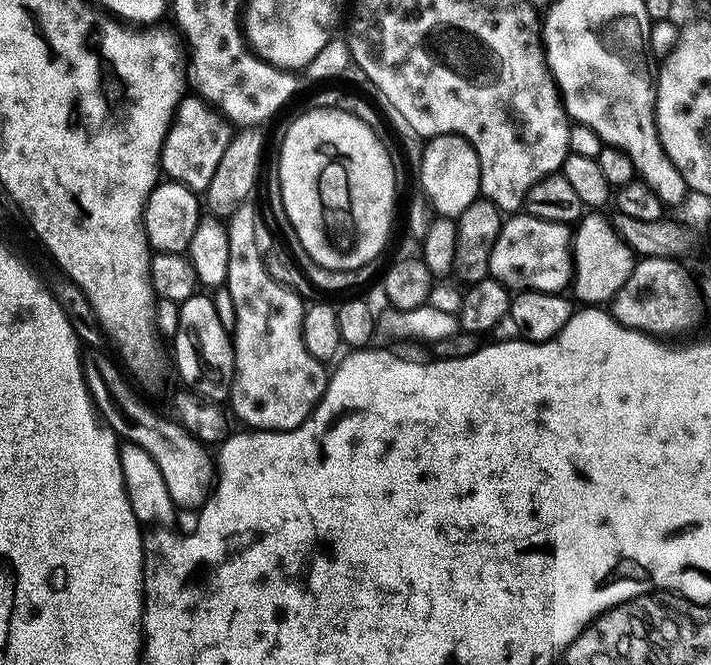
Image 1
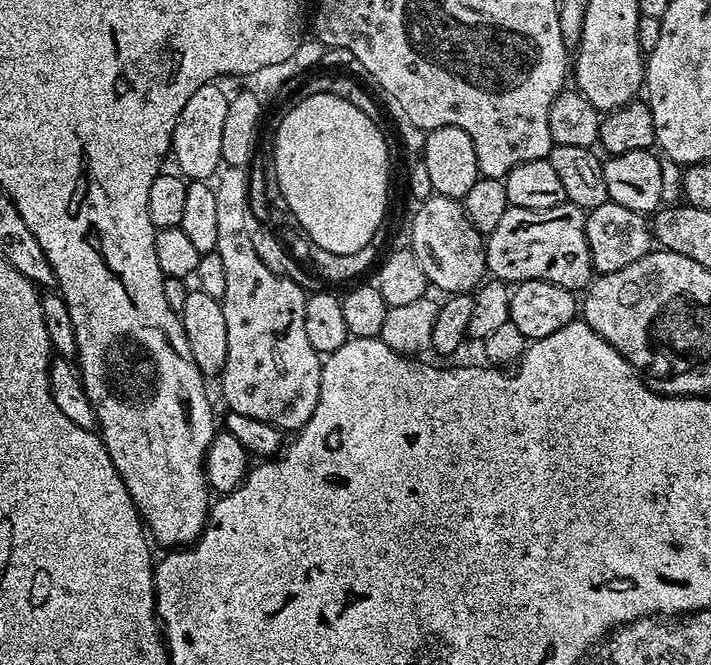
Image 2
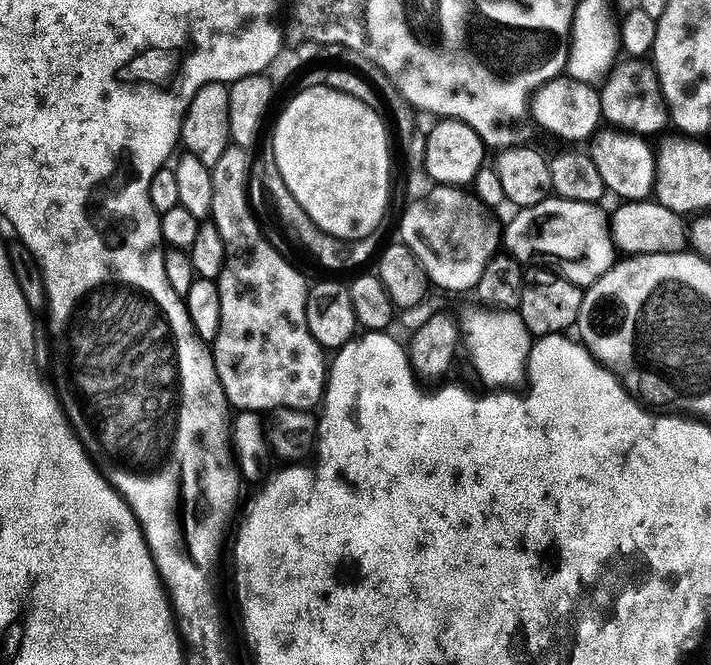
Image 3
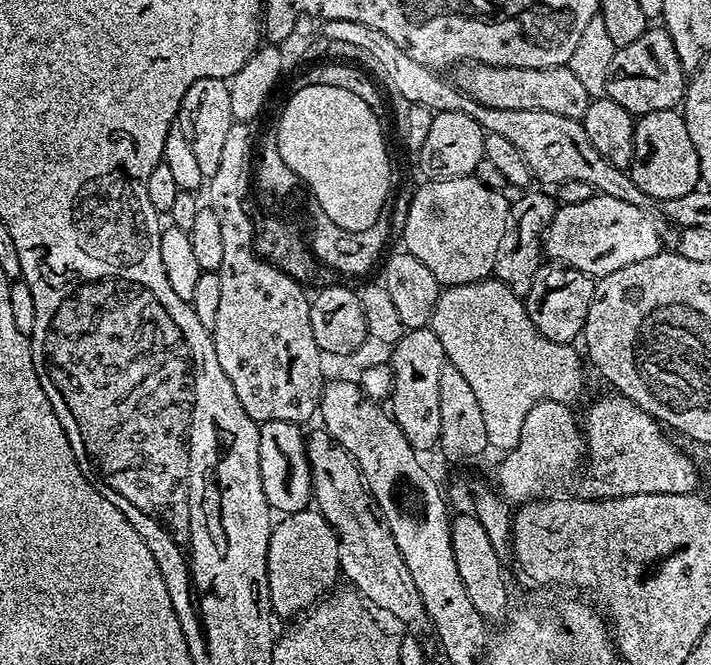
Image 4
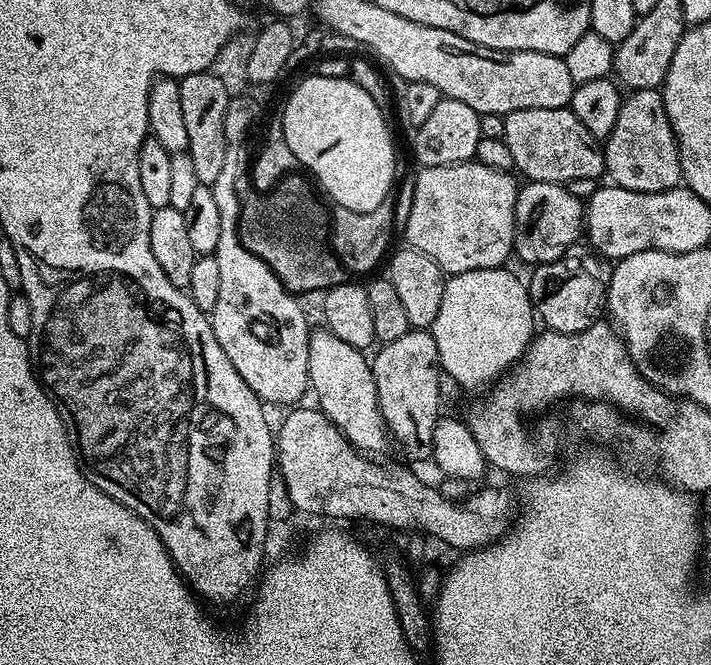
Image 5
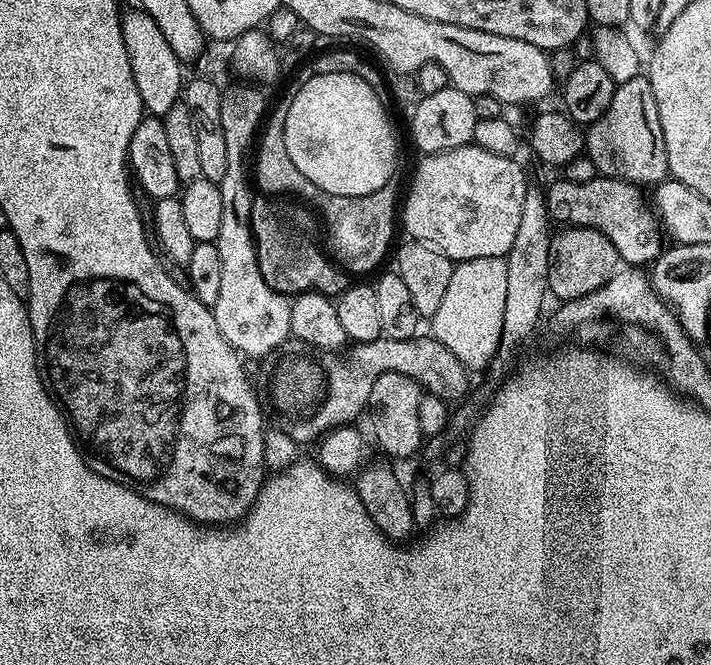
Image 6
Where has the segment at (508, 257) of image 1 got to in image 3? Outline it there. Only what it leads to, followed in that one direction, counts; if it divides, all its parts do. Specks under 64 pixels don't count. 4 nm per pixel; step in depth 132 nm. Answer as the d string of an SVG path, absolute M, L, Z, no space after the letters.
M550 194L534 206L519 209L517 216L503 225L503 247L521 265L540 264L536 266L565 276L575 284L589 286L602 278L618 259L609 213L600 208L599 203L568 201Z

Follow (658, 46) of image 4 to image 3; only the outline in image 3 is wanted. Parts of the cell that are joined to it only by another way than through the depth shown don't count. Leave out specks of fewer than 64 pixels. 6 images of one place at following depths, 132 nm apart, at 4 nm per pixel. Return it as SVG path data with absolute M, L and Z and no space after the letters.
M621 59L604 80L599 94L601 117L613 128L649 134L648 132L663 133L663 128L669 127L668 103L660 92L660 79L656 69L647 59Z

